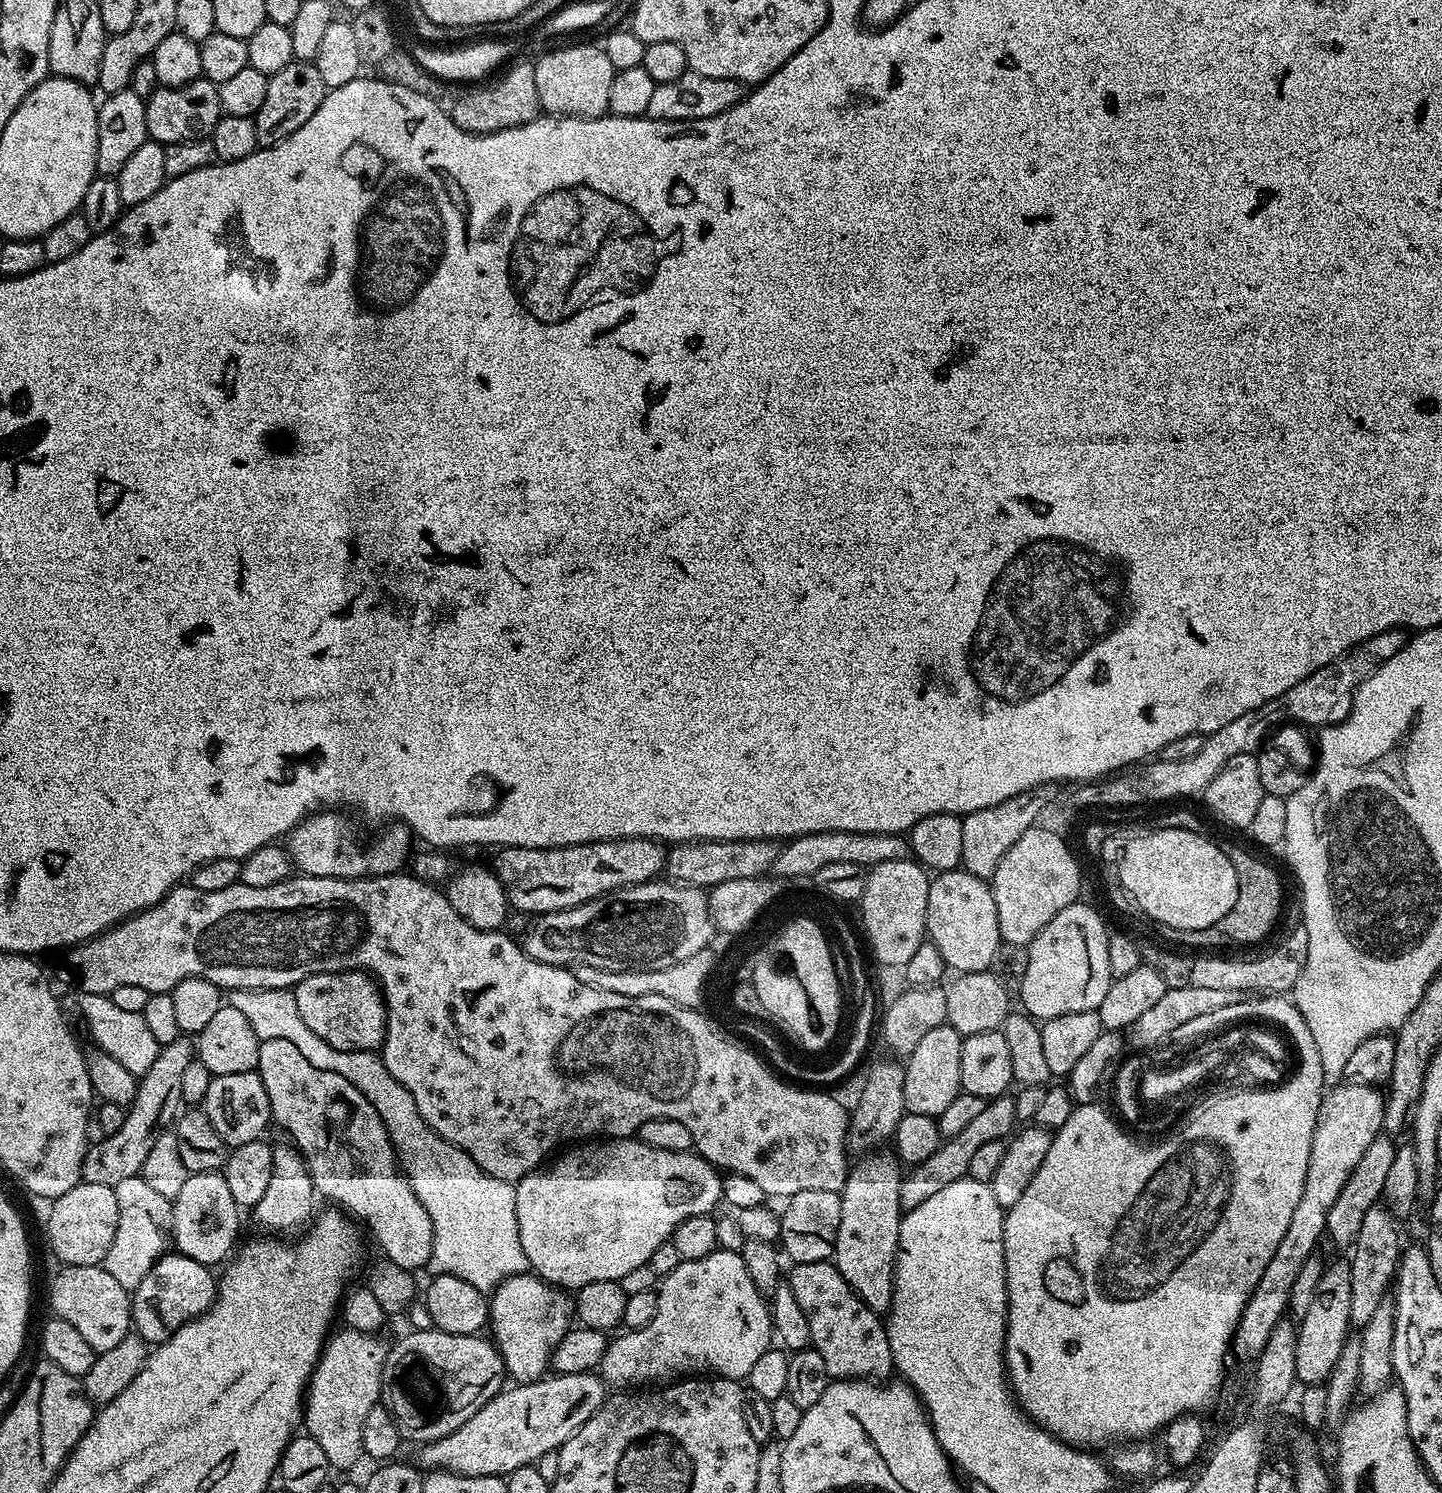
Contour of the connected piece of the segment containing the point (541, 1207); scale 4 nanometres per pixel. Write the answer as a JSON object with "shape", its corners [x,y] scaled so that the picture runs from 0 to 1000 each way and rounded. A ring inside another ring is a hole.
{"shape":[[[422,762],[418,765],[405,765],[391,771],[389,771],[379,781],[372,782],[372,784],[363,788],[357,794],[359,829],[362,829],[362,837],[365,837],[367,850],[375,857],[380,860],[385,860],[391,864],[402,864],[409,859],[430,857],[434,853],[437,853],[437,851],[442,851],[442,848],[449,846],[451,840],[454,840],[454,837],[456,837],[456,835],[465,831],[467,824],[470,824],[470,821],[473,818],[482,814],[490,814],[496,812],[497,811],[497,806],[499,807],[502,800],[502,792],[500,786],[492,777],[489,777],[482,771],[456,770],[454,768],[448,768],[442,762]]]}

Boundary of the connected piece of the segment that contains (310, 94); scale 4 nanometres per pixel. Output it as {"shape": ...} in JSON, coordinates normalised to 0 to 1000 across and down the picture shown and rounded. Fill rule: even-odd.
{"shape":[[[203,40],[202,43],[196,44],[193,50],[186,52],[184,66],[182,68],[182,74],[176,78],[178,81],[178,96],[181,99],[187,99],[204,90],[207,84],[215,82],[218,74],[223,71],[226,60],[223,55],[223,50],[221,50],[218,42],[213,40]]]}

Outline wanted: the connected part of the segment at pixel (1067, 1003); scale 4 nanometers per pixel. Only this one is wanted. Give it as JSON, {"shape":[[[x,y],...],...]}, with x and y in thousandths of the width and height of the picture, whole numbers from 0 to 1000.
{"shape":[[[752,604],[739,607],[712,633],[712,655],[706,665],[709,677],[725,685],[734,680],[759,678],[771,660],[770,641],[767,640],[769,622],[766,616]]]}

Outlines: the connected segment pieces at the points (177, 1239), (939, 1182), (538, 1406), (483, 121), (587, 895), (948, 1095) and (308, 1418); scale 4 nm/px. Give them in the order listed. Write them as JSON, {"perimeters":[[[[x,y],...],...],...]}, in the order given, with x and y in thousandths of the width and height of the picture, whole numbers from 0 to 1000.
{"perimeters":[[[[155,784],[131,786],[126,797],[119,806],[118,831],[121,838],[126,839],[129,843],[135,843],[135,845],[140,845],[145,848],[150,848],[152,844],[157,845],[160,839],[164,835],[164,827],[166,825],[168,810],[160,800],[160,794],[157,794]]],[[[697,733],[684,737],[681,746],[678,746],[675,748],[675,752],[673,752],[673,754],[670,754],[670,757],[667,757],[667,760],[657,762],[653,766],[652,770],[650,772],[645,773],[645,776],[642,776],[642,778],[635,780],[630,784],[632,786],[630,788],[629,786],[625,790],[625,810],[629,810],[637,808],[639,805],[642,805],[642,802],[646,802],[648,800],[650,800],[650,797],[653,797],[655,794],[659,794],[659,792],[664,792],[666,789],[671,788],[673,778],[678,770],[683,765],[689,765],[690,764],[698,764],[702,760],[705,753],[705,738],[701,733]]],[[[399,919],[398,920],[380,920],[369,927],[358,927],[350,929],[331,947],[329,947],[318,958],[293,968],[291,971],[291,980],[297,985],[317,986],[318,989],[349,989],[361,983],[371,981],[376,974],[385,973],[417,942],[420,937],[420,928],[413,919]]],[[[368,40],[358,43],[356,46],[350,45],[343,52],[331,56],[325,62],[322,62],[312,72],[314,82],[320,87],[330,90],[345,88],[372,80],[376,73],[373,66],[373,57],[370,55],[370,42]]],[[[434,560],[431,563],[415,563],[408,565],[399,565],[389,568],[351,568],[347,567],[343,578],[343,585],[348,591],[353,606],[361,611],[377,612],[389,611],[402,605],[413,603],[421,597],[428,597],[438,592],[447,592],[454,589],[460,584],[463,568],[458,563],[449,563],[447,560]]],[[[657,685],[648,687],[645,693],[634,701],[627,713],[627,741],[630,745],[651,748],[667,731],[666,727],[666,709],[667,695]]],[[[242,889],[231,893],[225,901],[222,911],[214,922],[212,933],[212,946],[210,947],[212,958],[216,962],[221,969],[225,972],[227,978],[232,985],[240,985],[252,976],[251,957],[254,947],[263,940],[264,921],[266,920],[268,901],[265,900],[260,894],[245,891]]]]}

